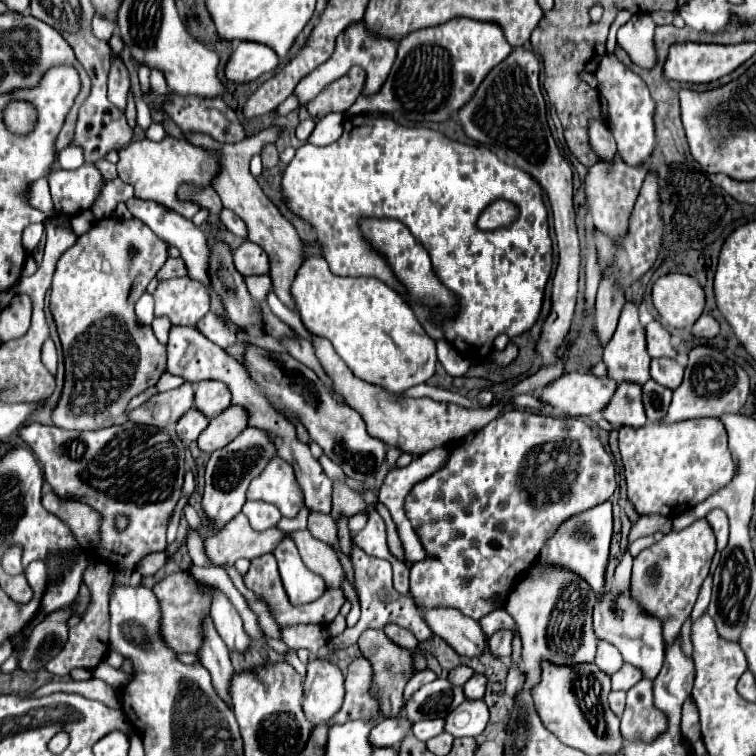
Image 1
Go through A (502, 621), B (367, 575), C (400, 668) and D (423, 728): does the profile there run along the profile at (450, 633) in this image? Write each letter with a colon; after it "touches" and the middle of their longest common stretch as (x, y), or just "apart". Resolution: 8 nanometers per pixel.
A: touches (482, 629)
B: touches (426, 623)
C: apart
D: apart

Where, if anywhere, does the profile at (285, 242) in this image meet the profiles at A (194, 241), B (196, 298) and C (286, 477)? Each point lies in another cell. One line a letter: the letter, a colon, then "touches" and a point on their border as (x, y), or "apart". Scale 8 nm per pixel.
A: apart
B: apart
C: apart

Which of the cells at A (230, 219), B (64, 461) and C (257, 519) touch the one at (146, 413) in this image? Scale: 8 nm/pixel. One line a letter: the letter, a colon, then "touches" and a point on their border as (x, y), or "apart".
A: apart
B: touches (145, 425)
C: apart

